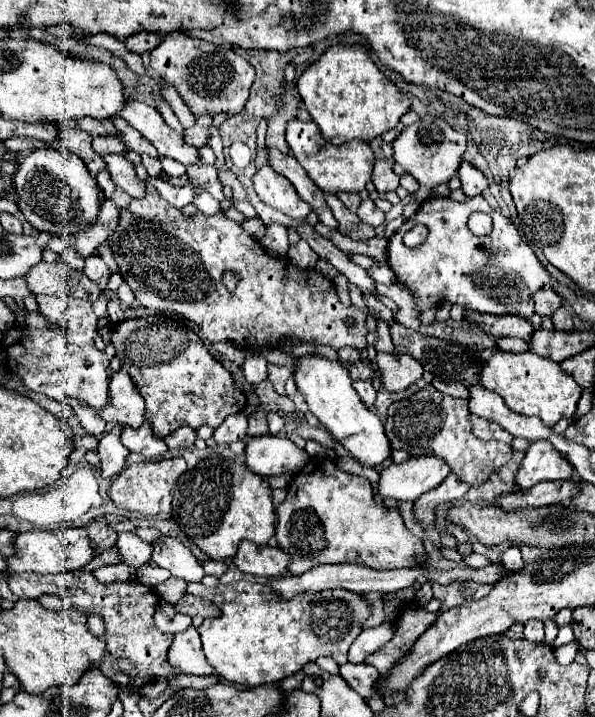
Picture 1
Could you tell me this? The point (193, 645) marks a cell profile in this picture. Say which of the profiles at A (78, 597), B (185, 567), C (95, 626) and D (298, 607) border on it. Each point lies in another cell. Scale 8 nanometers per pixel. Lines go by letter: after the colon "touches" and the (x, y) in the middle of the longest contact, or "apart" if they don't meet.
A: touches (168, 658)
B: apart
C: apart
D: touches (203, 652)

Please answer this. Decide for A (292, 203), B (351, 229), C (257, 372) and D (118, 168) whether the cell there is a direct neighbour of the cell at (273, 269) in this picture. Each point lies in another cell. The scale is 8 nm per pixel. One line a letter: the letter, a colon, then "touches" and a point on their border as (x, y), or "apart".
A: apart
B: apart
C: touches (256, 351)
D: touches (137, 197)

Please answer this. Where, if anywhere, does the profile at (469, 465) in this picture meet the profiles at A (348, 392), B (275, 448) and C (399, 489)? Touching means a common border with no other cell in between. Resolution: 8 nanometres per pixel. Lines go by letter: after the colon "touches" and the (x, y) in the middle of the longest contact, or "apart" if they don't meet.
A: touches (385, 434)
B: apart
C: touches (437, 456)

